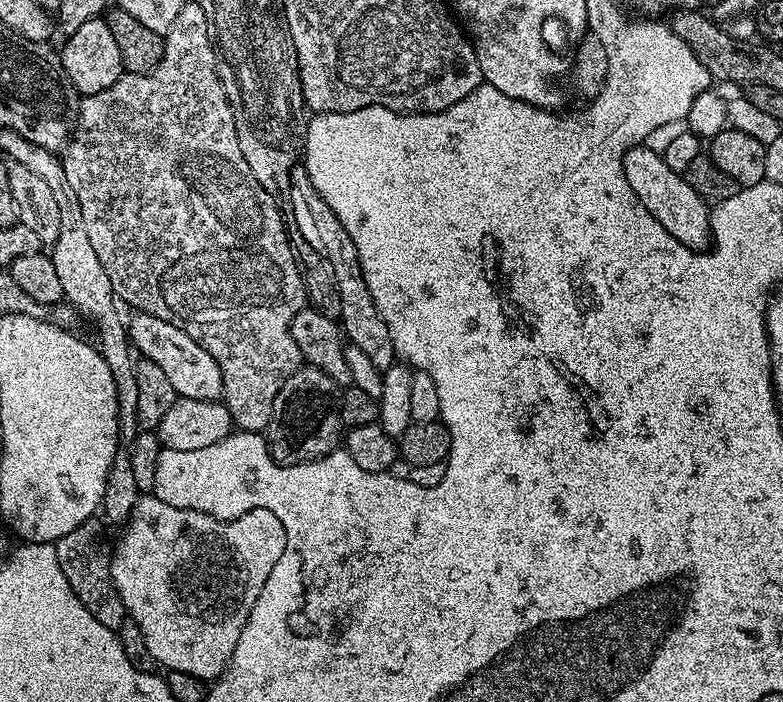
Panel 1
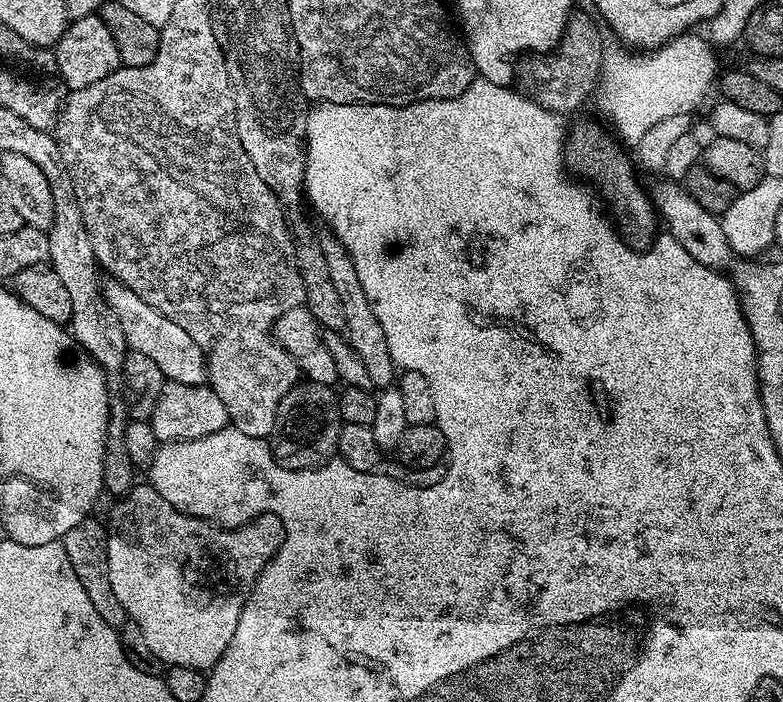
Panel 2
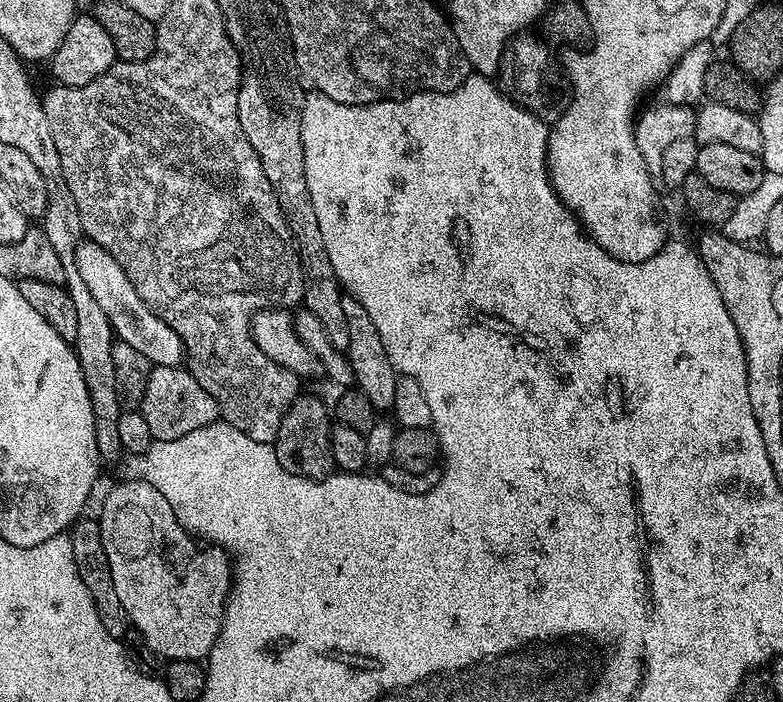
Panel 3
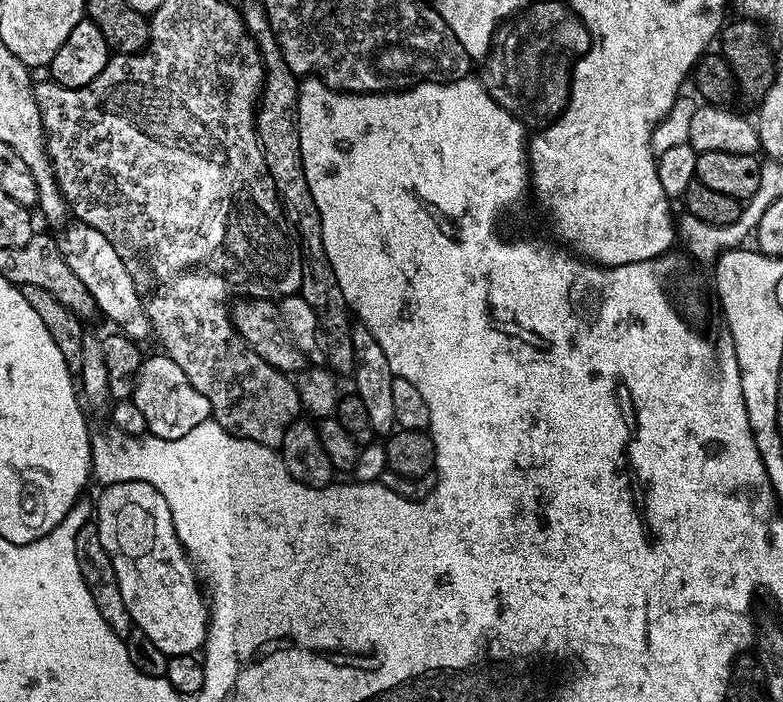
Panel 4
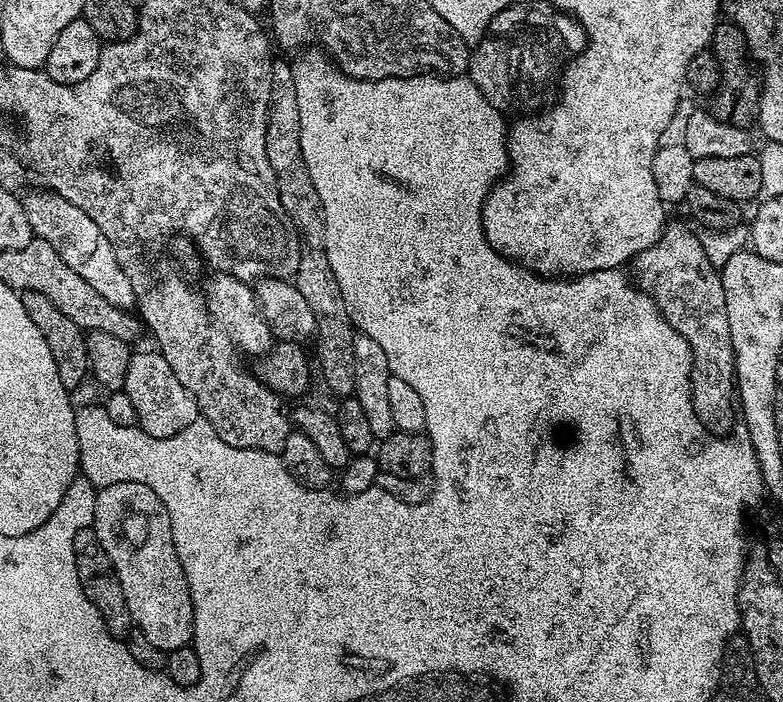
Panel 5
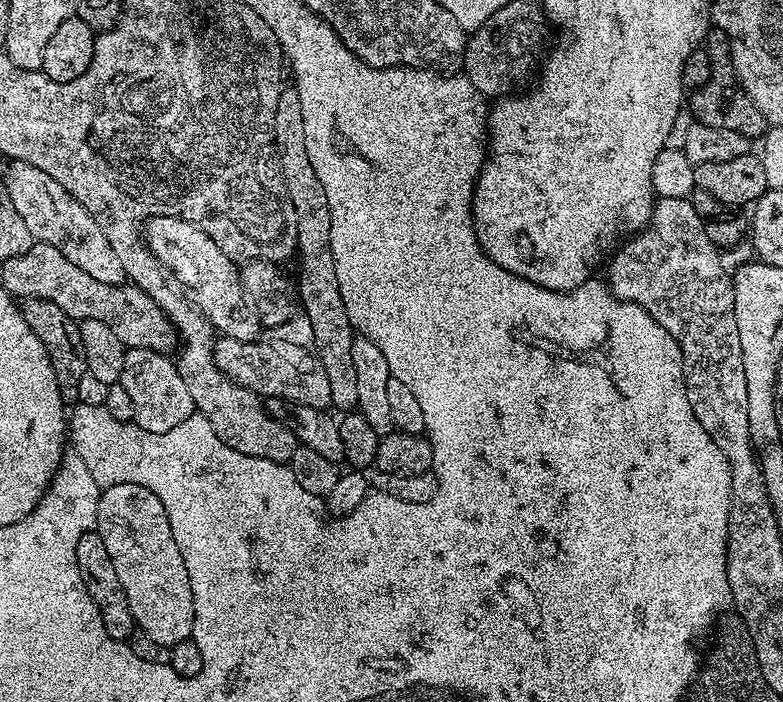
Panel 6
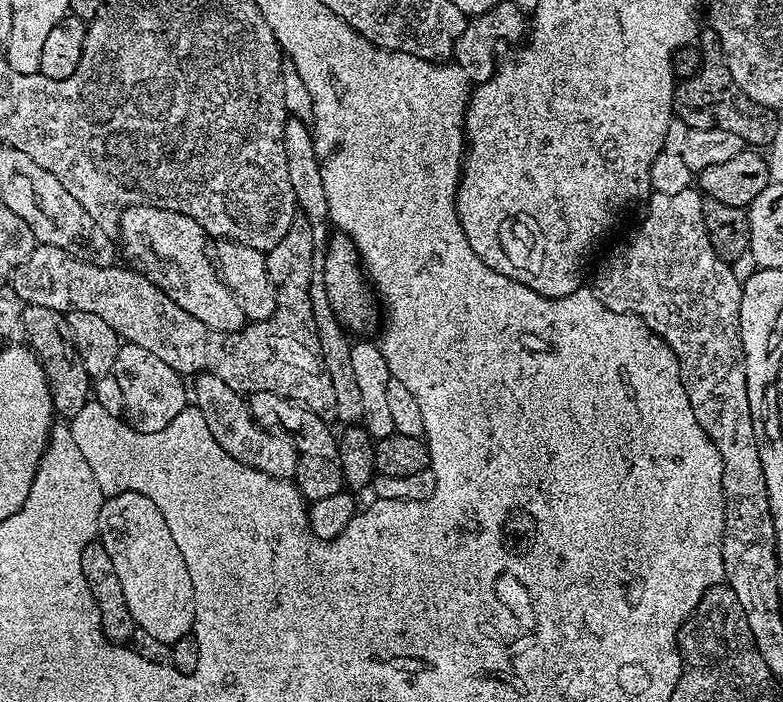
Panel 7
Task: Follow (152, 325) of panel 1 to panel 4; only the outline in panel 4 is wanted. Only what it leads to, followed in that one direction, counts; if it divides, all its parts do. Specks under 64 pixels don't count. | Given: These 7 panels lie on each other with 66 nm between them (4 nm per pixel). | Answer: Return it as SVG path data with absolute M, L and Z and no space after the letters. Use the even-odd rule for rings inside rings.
M72 222L63 229L64 240L59 241L60 253L66 258L66 266L78 274L78 279L94 298L97 309L108 320L117 324L119 331L137 342L153 335L152 323L148 320L146 310L140 301L138 290L134 286L134 278L130 278L130 270L118 258L118 250L106 239L106 234L98 234L94 226Z

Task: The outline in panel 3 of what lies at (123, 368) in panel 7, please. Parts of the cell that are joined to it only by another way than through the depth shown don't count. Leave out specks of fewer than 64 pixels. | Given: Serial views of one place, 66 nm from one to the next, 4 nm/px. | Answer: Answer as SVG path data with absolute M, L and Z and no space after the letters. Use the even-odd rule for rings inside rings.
M184 366L153 367L150 382L146 384L144 400L138 408L146 418L147 425L150 426L153 441L182 438L190 434L190 430L198 430L202 426L220 420L218 402L214 402L214 398L210 398L210 394L206 394L206 390L198 386L191 371Z

